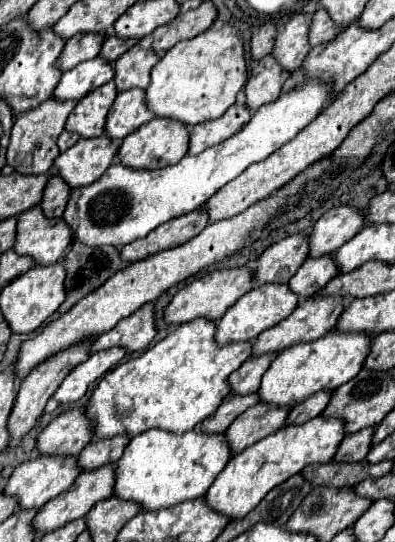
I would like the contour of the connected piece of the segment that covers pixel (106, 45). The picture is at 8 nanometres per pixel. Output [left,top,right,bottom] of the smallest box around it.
[99,35,137,63]

